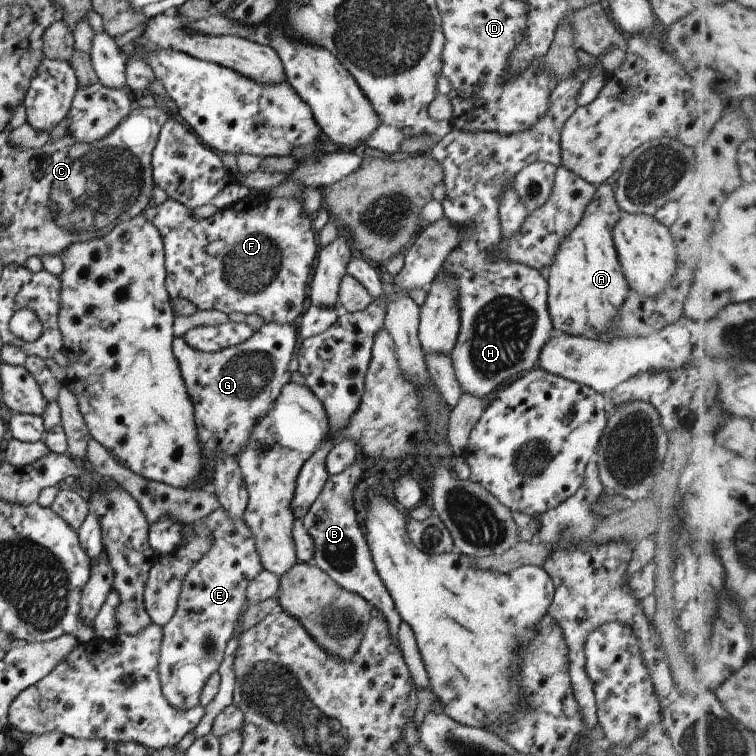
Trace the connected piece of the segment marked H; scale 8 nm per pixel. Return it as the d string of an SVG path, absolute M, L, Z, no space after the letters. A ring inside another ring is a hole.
M576 49L580 70L576 70L568 80L562 81L550 93L550 106L548 112L528 130L518 134L498 134L498 132L462 132L458 128L450 129L450 132L435 144L428 155L438 159L438 164L444 170L443 185L446 196L442 203L444 216L456 224L460 230L464 230L464 236L458 242L458 248L454 248L441 270L446 274L456 276L456 288L458 288L458 308L460 308L460 330L456 344L450 354L454 372L460 386L472 396L491 398L496 390L502 385L516 379L521 374L537 367L538 358L550 336L554 334L554 326L550 320L547 303L547 281L540 275L540 271L512 262L508 258L496 258L488 256L488 248L494 250L500 244L501 224L498 216L500 198L506 190L506 186L514 180L514 177L526 165L536 161L553 164L555 167L562 165L560 156L560 134L566 120L578 110L576 98L582 90L582 84L592 76L590 66L599 61L590 56L588 52Z

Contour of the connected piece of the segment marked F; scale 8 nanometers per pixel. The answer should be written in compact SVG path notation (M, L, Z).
M250 194L230 209L217 211L210 218L197 220L192 209L172 198L161 204L152 203L142 214L162 235L166 278L165 285L173 300L190 300L198 311L217 309L224 314L242 312L261 316L266 323L294 324L306 300L306 286L314 259L319 251L318 234L313 228L314 216L302 208L298 198L272 198Z

